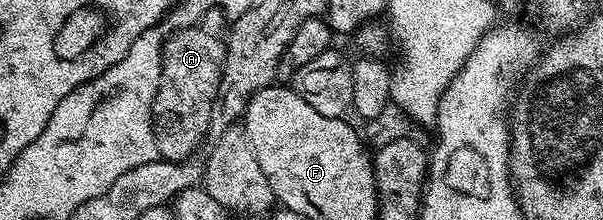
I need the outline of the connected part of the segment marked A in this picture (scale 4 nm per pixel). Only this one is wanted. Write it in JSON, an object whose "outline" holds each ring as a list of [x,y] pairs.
{"outline":[[[188,25],[174,32],[175,36],[166,40],[163,49],[163,68],[157,85],[155,102],[151,104],[151,127],[155,131],[155,144],[159,150],[159,158],[168,159],[171,163],[180,162],[192,154],[191,151],[203,135],[209,132],[211,106],[217,97],[217,89],[221,85],[223,62],[227,56],[227,48],[222,38],[210,35],[207,31],[198,31],[198,26]]]}

